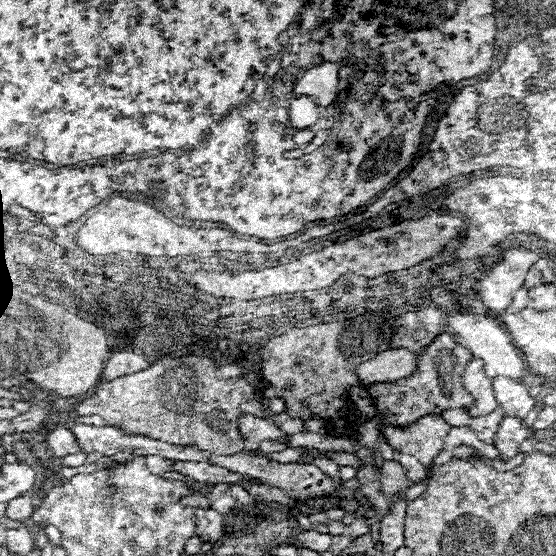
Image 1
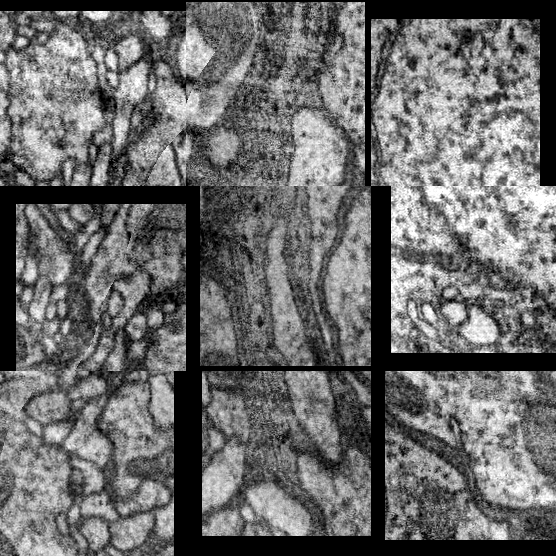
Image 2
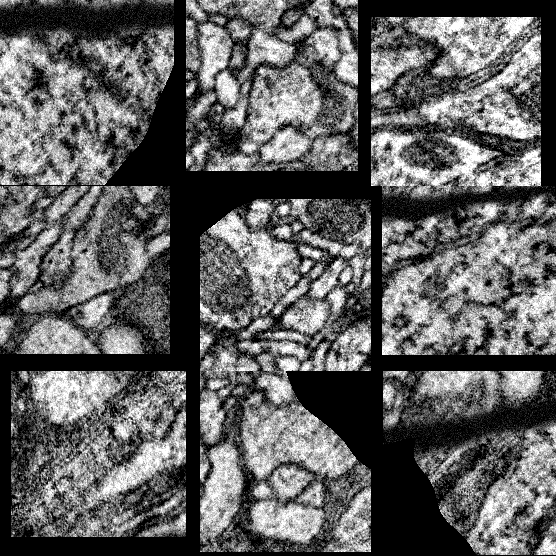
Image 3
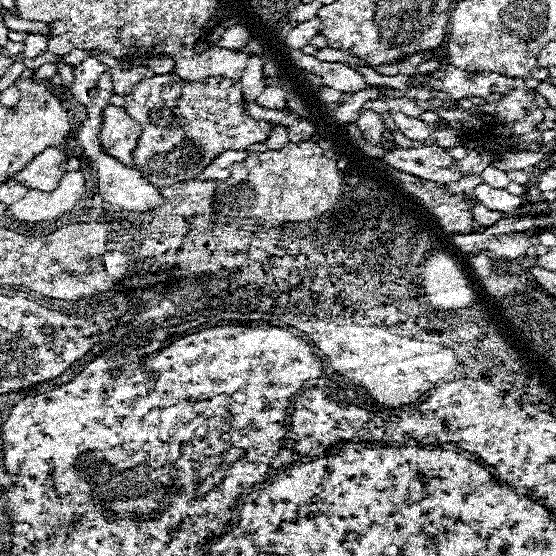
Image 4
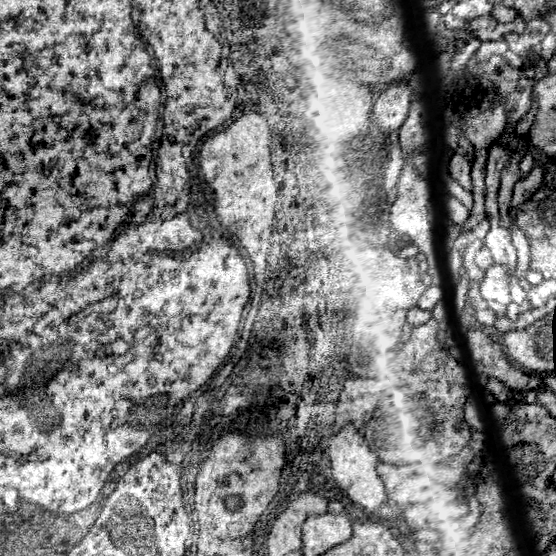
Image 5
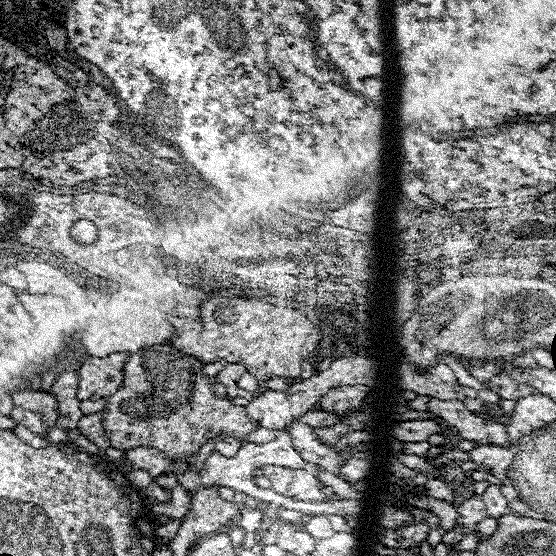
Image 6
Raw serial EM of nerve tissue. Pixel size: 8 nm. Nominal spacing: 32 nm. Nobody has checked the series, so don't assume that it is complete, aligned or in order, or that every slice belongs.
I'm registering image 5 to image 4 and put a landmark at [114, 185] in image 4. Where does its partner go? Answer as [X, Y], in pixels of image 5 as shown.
[354, 476]

